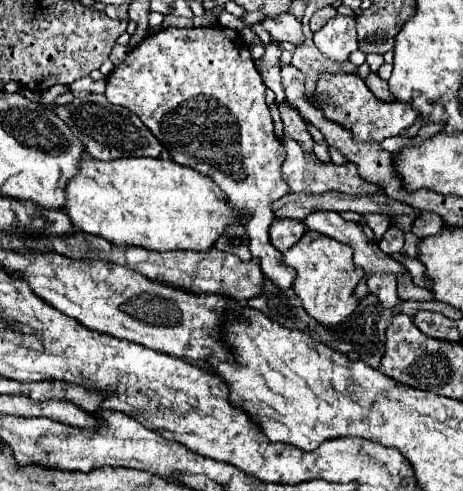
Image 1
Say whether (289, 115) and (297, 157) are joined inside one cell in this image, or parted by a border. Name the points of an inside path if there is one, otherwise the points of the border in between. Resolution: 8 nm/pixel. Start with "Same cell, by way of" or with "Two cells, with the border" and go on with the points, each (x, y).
Two cells, with the border (286, 136), (299, 142), (306, 150), (306, 153), (314, 154)

